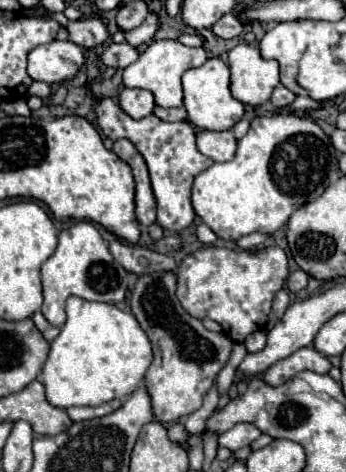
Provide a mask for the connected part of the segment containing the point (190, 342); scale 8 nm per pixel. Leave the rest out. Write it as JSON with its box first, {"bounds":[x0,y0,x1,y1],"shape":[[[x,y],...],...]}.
{"bounds":[129,272,233,424],"shape":[[[173,272],[141,276],[129,300],[131,312],[153,344],[153,362],[145,374],[145,388],[151,398],[153,416],[161,424],[185,418],[201,406],[203,396],[215,384],[219,370],[227,364],[233,350],[233,342],[223,332],[209,332],[183,310],[175,296],[175,284]]]}

